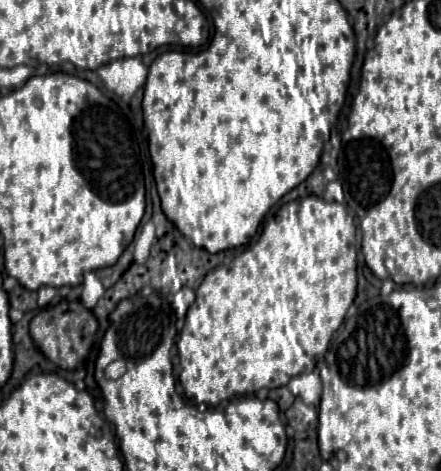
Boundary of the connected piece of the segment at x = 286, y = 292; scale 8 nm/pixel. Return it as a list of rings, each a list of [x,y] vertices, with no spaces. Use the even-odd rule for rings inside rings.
[[[310,195],[310,197],[300,198],[281,206],[274,221],[270,221],[264,227],[260,239],[252,247],[248,247],[244,253],[234,257],[228,267],[218,267],[210,271],[200,283],[200,287],[196,289],[196,301],[188,309],[188,321],[180,333],[180,341],[176,343],[178,357],[180,357],[180,384],[184,387],[184,395],[194,403],[206,403],[206,405],[218,407],[222,401],[232,399],[234,395],[250,395],[262,387],[276,389],[276,387],[286,385],[294,375],[314,371],[318,357],[326,353],[334,331],[338,331],[338,327],[342,325],[346,311],[356,297],[356,285],[358,285],[356,247],[350,247],[354,241],[354,235],[356,235],[354,219],[348,215],[348,211],[340,203],[328,203],[316,195]]]

